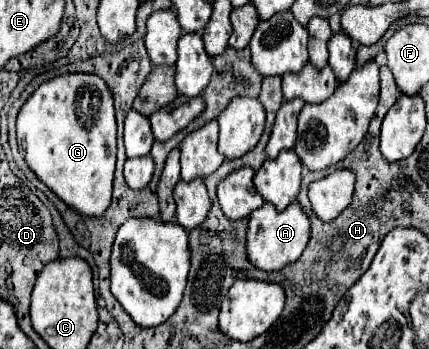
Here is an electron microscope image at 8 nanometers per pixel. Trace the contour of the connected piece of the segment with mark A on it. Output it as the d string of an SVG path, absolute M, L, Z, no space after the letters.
M266 202L264 206L250 214L246 250L250 262L260 270L280 270L286 264L292 264L302 256L308 240L310 240L310 220L298 202L292 202L284 212L274 210L274 206Z

